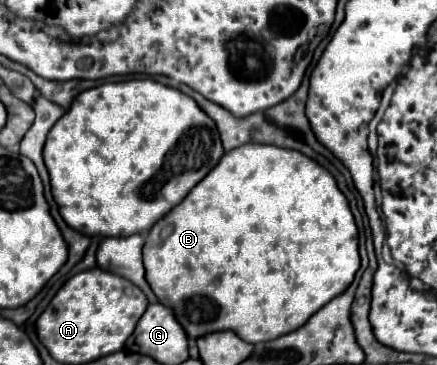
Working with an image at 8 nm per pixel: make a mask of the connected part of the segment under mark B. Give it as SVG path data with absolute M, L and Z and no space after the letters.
M245 144L241 148L225 152L219 164L187 194L187 198L149 230L149 236L143 246L143 264L147 272L147 282L151 290L155 292L157 300L173 310L177 322L183 326L183 330L187 332L191 340L203 338L211 332L231 330L249 344L261 344L301 328L319 308L323 308L329 300L345 292L345 288L353 282L355 272L359 270L357 226L349 210L347 198L341 194L333 176L323 166L315 164L313 160L305 158L303 154L295 150L283 150L277 146L261 146L261 144Z

